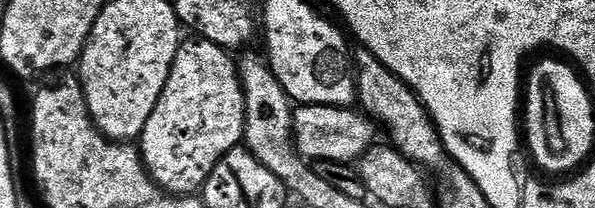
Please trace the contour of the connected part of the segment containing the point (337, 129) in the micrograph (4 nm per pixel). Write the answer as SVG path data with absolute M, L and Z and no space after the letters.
M300 106L293 116L297 153L305 160L355 163L377 141L378 126L367 114L343 106Z

